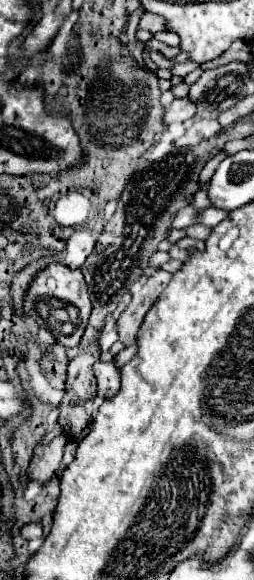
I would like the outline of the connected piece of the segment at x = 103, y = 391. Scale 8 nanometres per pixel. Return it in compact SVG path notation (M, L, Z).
M98 361L94 365L94 373L98 379L98 395L104 399L110 399L118 393L120 389L120 369L116 367L114 361Z

